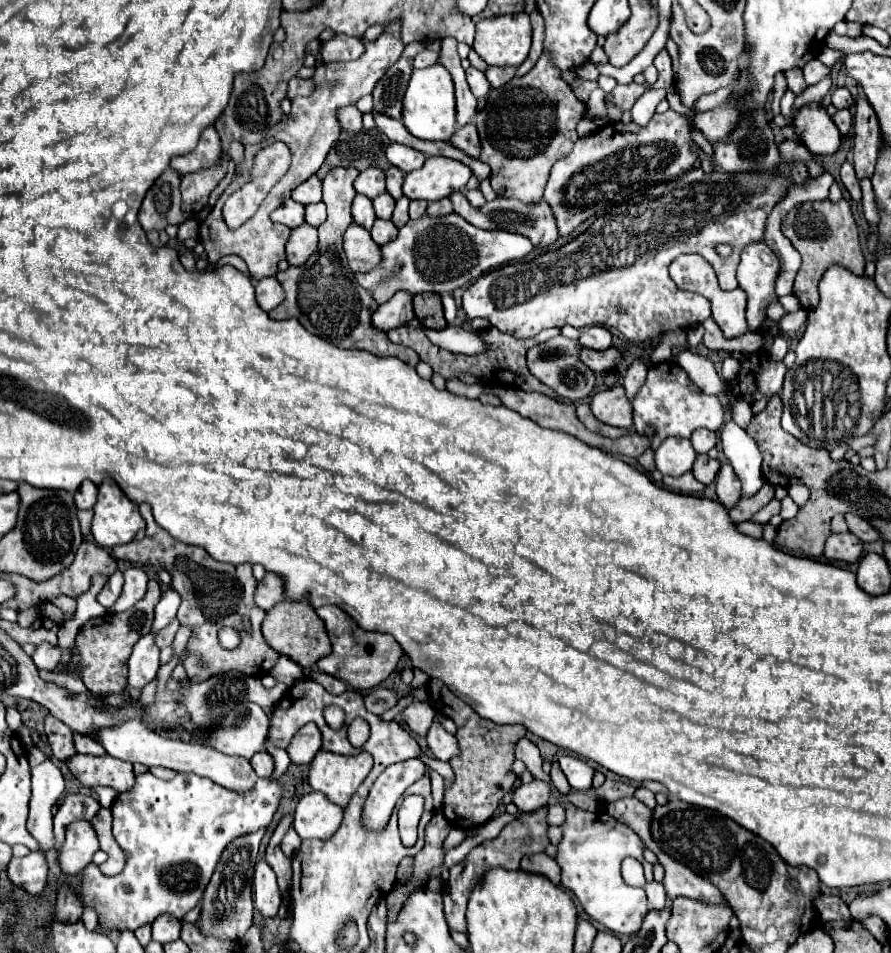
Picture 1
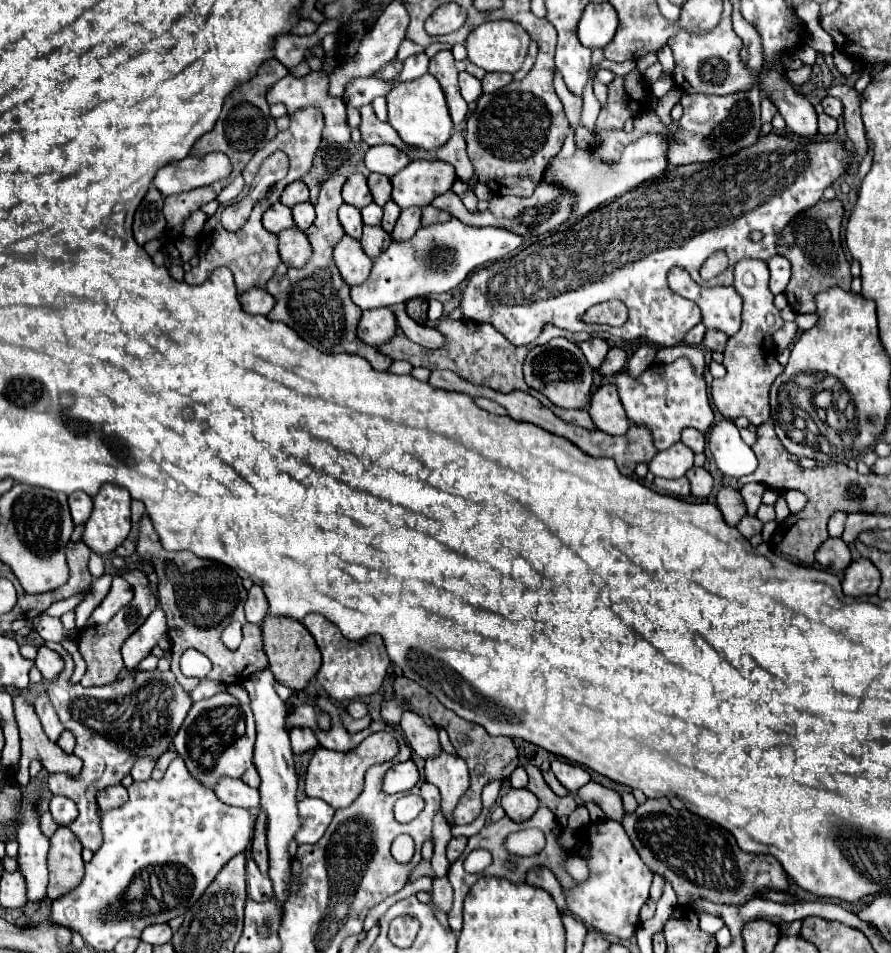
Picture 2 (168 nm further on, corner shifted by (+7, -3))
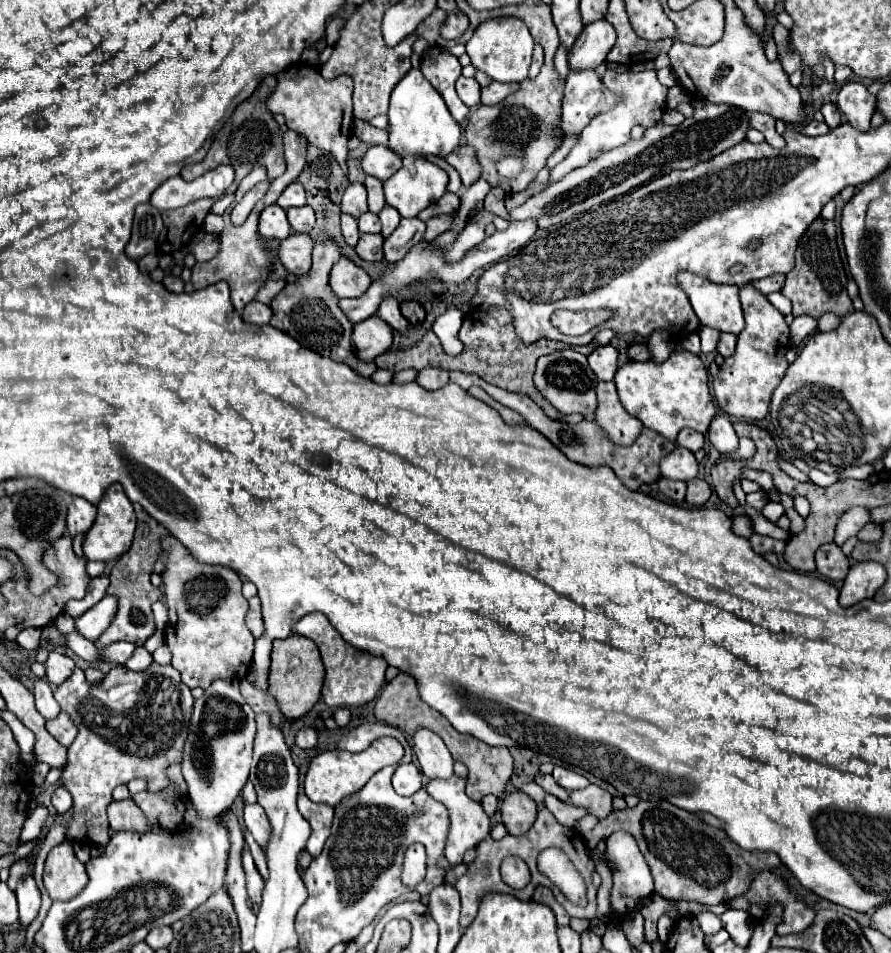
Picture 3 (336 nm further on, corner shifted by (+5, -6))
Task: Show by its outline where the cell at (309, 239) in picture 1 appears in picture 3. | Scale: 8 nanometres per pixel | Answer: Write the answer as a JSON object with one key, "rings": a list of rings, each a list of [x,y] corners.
{"rings":[[[291,233],[287,239],[281,241],[279,261],[289,273],[305,275],[311,269],[311,251],[313,241],[309,235]]]}

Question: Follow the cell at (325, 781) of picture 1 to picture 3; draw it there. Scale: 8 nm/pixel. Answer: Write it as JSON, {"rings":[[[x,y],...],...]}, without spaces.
{"rings":[[[381,737],[379,741],[373,741],[361,753],[349,753],[349,751],[339,751],[339,749],[319,753],[309,763],[309,771],[305,775],[305,795],[315,803],[337,805],[347,795],[357,793],[379,769],[387,765],[397,765],[401,757],[403,757],[403,747],[393,737]]]}

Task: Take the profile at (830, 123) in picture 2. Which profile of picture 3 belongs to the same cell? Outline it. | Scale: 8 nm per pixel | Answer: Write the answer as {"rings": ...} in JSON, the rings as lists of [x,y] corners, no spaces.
{"rings":[[[809,121],[805,127],[803,127],[803,133],[805,135],[825,135],[825,133],[829,133],[829,127],[823,123],[823,121]]]}

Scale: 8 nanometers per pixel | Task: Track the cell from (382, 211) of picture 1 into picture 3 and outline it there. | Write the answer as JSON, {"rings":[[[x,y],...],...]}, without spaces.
{"rings":[[[363,213],[359,219],[359,231],[361,233],[379,233],[381,231],[381,221],[379,221],[379,217],[377,215],[373,215],[373,213]]]}

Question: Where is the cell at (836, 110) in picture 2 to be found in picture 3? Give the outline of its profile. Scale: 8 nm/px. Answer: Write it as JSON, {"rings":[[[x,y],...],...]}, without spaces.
{"rings":[[[823,103],[821,113],[823,113],[823,117],[825,117],[825,123],[827,123],[831,129],[835,129],[837,125],[841,125],[841,115],[839,115],[839,109],[837,109],[835,103]]]}

